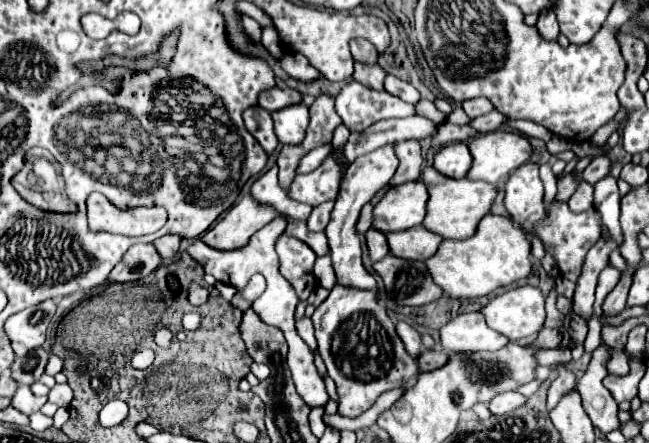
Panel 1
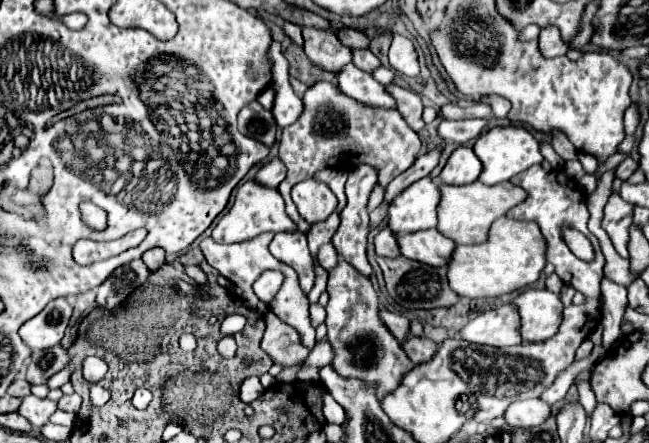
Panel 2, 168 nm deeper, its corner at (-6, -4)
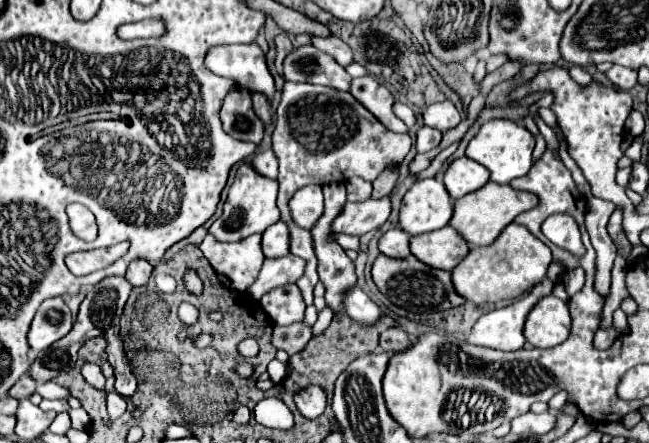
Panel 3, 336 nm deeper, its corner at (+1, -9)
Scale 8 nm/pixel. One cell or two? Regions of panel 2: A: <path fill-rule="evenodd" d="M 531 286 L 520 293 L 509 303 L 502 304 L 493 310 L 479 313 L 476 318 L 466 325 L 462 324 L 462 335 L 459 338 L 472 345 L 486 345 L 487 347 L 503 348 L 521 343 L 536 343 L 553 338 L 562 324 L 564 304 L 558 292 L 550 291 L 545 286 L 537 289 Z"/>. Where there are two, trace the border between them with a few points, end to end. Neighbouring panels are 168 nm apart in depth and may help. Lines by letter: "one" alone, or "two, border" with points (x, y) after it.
A: two, border (511, 300), (519, 314), (519, 332), (523, 342)

